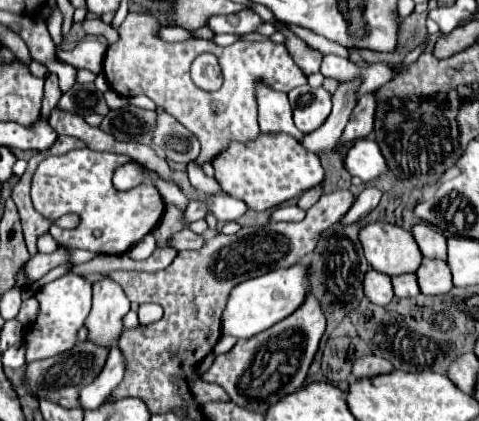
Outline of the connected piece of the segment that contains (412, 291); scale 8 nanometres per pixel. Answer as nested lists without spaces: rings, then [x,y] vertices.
[[[413,273],[395,275],[395,277],[391,277],[391,283],[393,283],[395,297],[413,297],[413,295],[419,295],[417,277]]]

